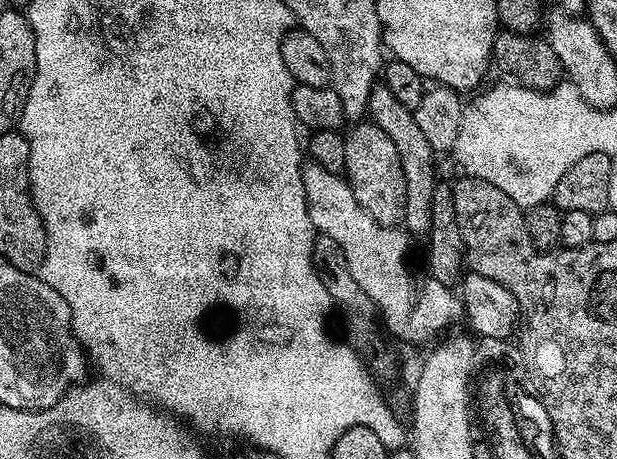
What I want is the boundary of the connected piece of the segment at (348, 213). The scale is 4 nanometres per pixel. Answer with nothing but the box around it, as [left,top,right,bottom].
[301,162,463,344]

